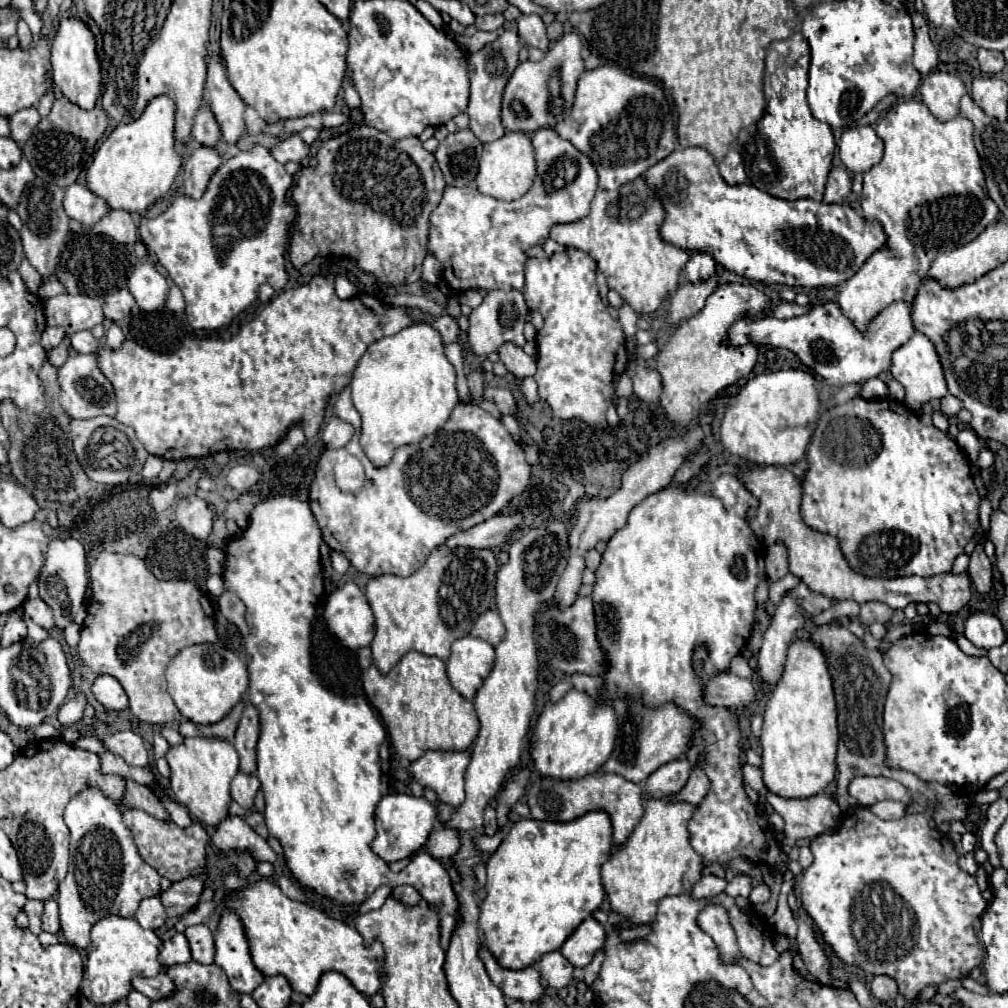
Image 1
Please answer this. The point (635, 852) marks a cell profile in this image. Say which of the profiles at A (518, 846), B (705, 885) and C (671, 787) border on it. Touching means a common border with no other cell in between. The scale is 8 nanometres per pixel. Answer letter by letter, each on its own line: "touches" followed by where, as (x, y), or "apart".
A: touches (600, 873)
B: touches (694, 884)
C: touches (657, 797)

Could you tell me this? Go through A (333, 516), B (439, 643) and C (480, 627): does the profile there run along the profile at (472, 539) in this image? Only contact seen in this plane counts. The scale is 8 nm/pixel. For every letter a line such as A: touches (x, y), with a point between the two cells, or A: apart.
A: touches (474, 526)
B: touches (467, 547)
C: apart

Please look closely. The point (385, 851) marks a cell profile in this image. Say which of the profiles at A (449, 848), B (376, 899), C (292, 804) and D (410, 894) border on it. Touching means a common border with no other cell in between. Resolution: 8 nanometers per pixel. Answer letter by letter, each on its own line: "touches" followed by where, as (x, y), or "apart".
A: touches (428, 838)
B: apart
C: touches (376, 832)
D: apart

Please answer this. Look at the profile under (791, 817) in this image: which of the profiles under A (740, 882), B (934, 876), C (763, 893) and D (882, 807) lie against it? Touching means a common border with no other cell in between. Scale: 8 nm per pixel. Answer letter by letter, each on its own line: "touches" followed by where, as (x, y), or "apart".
A: apart
B: touches (829, 831)
C: apart
D: apart

